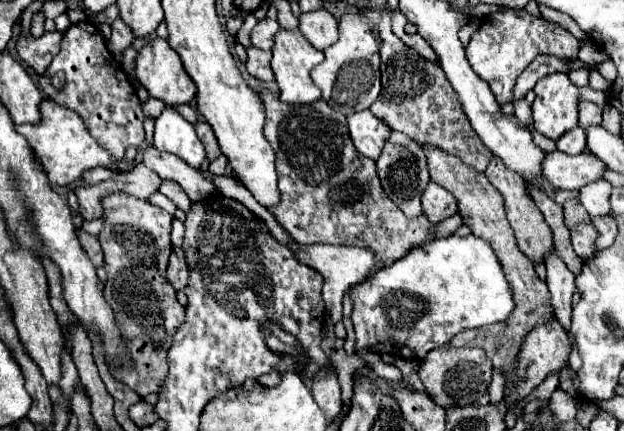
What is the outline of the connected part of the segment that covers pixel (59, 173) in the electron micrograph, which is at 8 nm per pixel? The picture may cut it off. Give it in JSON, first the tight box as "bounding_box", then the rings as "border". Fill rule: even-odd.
{"bounding_box":[16,98,118,186],"border":[[[46,98],[40,102],[40,112],[42,112],[40,124],[36,124],[36,126],[22,124],[22,126],[16,126],[16,130],[26,136],[28,144],[32,146],[38,160],[42,162],[42,166],[50,178],[50,184],[66,186],[66,184],[78,182],[82,178],[82,174],[90,168],[96,168],[96,166],[112,168],[118,164],[118,160],[114,160],[114,156],[110,156],[110,152],[106,152],[106,148],[102,148],[94,140],[94,136],[90,136],[90,132],[86,130],[86,124],[82,124],[80,116],[74,110],[62,108]]]}

